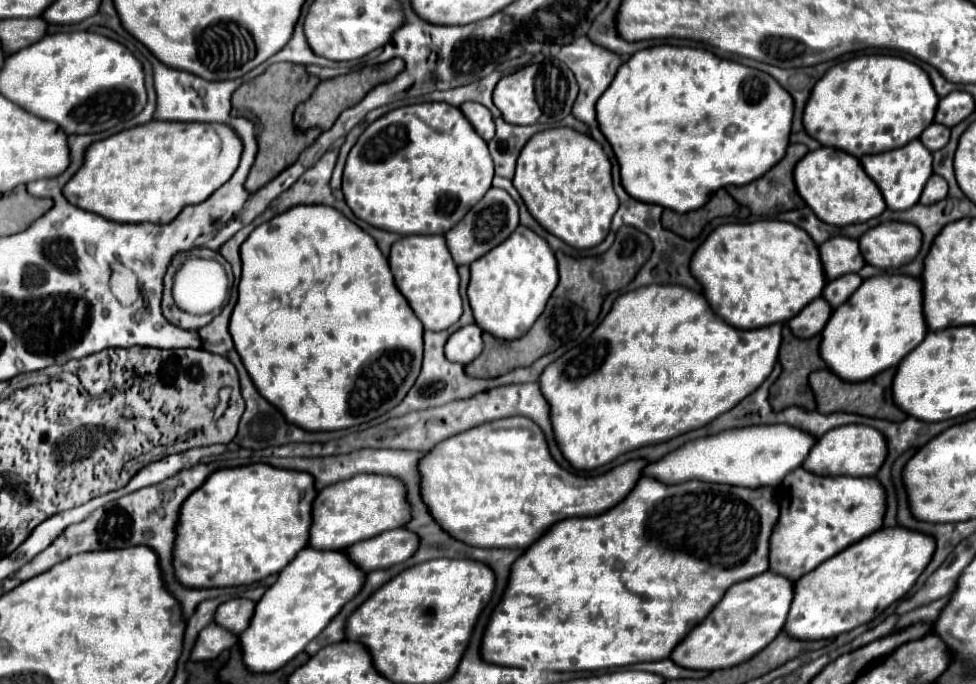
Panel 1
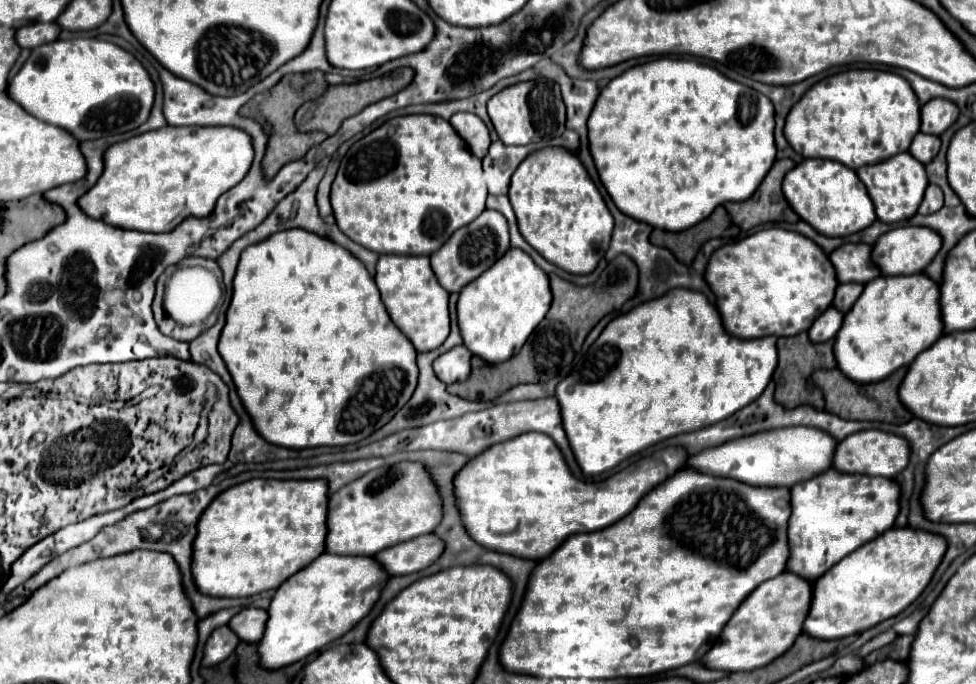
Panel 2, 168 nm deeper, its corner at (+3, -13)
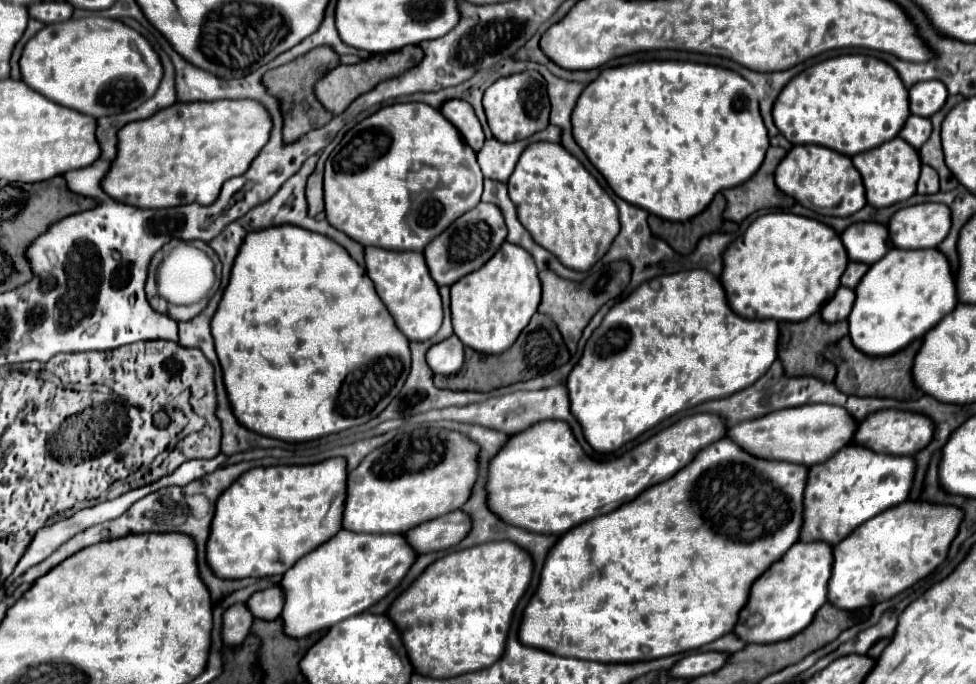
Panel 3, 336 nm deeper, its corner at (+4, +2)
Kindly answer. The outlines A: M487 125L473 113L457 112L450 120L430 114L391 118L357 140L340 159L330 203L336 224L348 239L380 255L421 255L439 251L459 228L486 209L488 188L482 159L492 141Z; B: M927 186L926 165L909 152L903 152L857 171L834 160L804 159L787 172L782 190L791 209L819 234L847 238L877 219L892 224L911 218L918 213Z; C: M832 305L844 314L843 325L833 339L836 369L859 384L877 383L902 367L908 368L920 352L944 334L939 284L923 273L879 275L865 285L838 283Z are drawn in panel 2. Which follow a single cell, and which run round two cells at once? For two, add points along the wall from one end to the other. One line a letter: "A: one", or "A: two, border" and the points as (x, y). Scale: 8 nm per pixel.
A: two, border (447, 121), (466, 144), (467, 148), (481, 159)
B: two, border (856, 171), (856, 175), (866, 189), (873, 205), (874, 213), (878, 218)
C: two, border (864, 285), (861, 294), (850, 310), (844, 314)

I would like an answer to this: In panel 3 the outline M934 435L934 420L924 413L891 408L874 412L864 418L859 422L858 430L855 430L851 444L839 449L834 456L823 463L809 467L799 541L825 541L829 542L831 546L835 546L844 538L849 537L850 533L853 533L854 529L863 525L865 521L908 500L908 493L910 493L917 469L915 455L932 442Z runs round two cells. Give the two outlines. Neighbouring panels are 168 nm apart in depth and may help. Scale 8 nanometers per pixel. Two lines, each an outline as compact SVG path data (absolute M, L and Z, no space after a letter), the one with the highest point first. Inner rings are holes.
M891 408L874 412L859 422L852 443L887 456L915 456L932 442L934 435L935 423L931 417L924 413Z
M853 443L839 449L834 456L823 463L809 467L804 491L803 524L799 541L825 541L829 542L831 546L840 543L865 521L869 521L879 513L886 512L887 509L908 500L908 493L910 493L916 469L915 456L887 456L883 453L871 452L870 449L859 447L858 444Z

